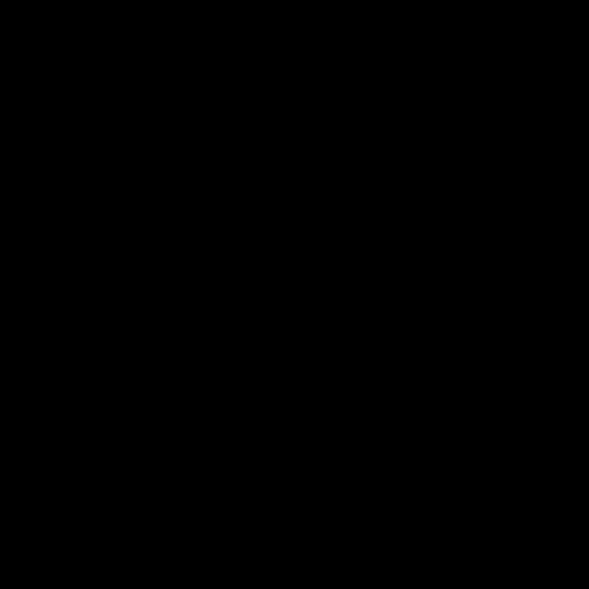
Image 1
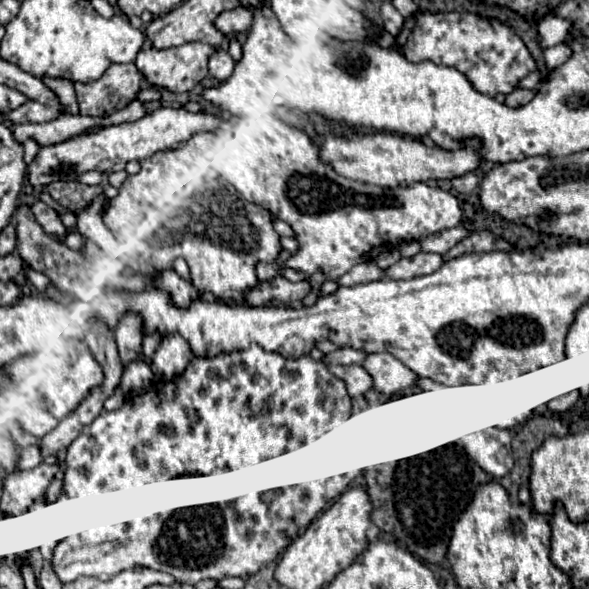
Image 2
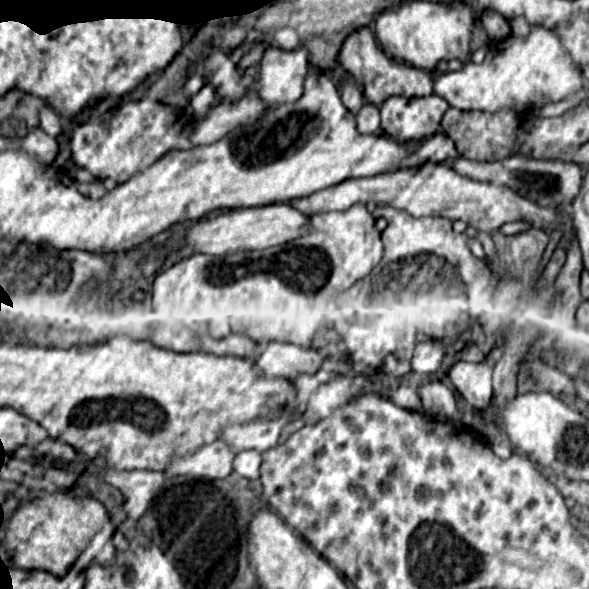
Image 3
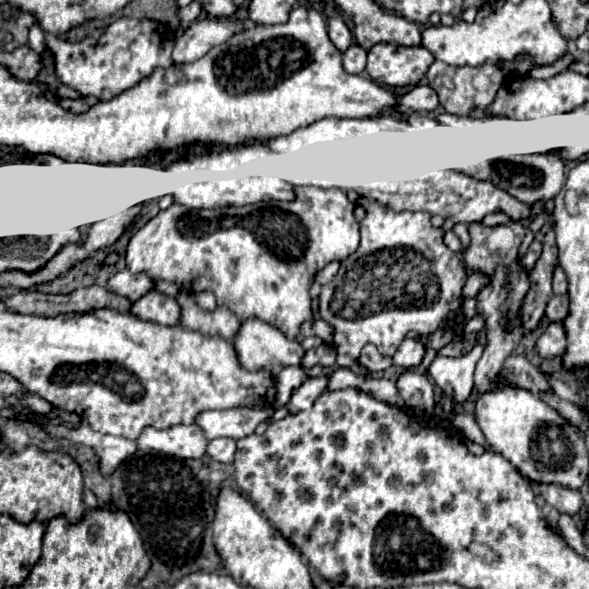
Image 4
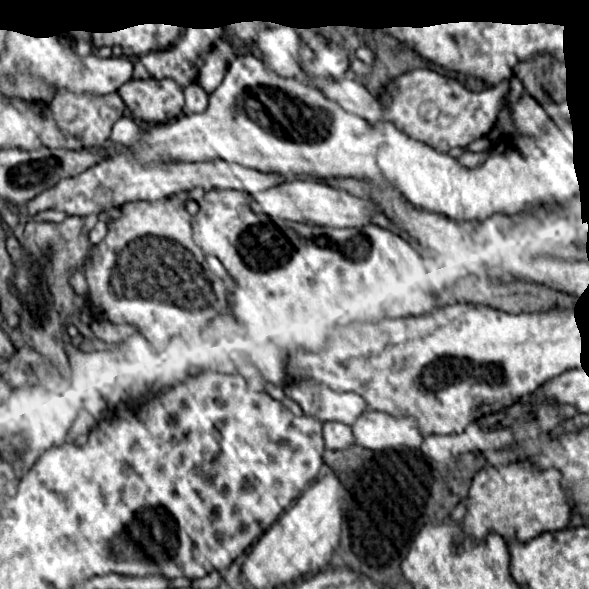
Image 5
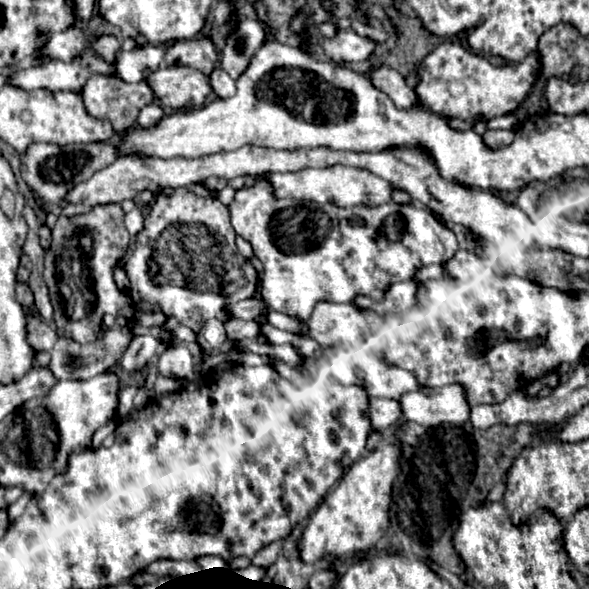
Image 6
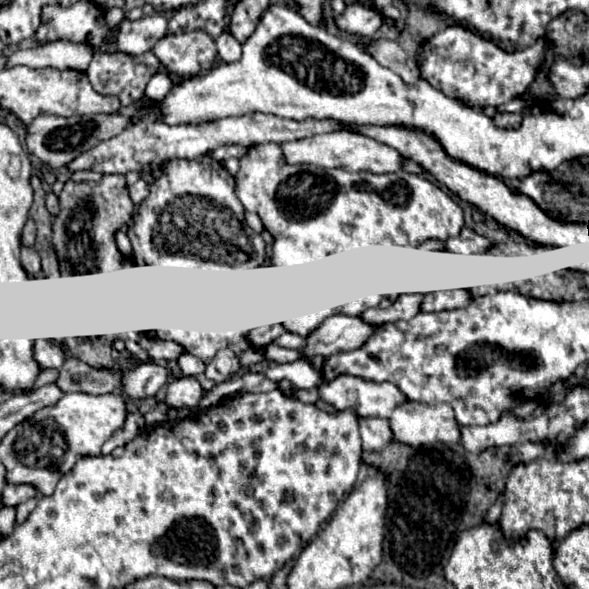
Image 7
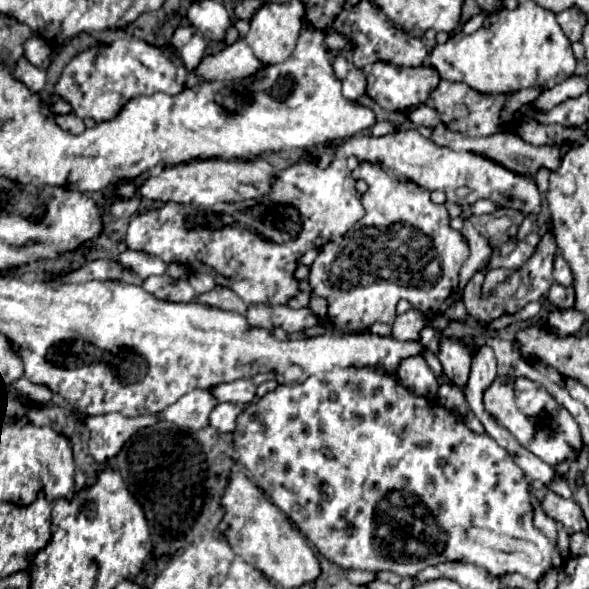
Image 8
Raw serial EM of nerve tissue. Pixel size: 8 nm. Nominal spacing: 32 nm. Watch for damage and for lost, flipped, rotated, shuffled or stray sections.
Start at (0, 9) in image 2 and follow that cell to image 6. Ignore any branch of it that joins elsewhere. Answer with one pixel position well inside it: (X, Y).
(12, 27)

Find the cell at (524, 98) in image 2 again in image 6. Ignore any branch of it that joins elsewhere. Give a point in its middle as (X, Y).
(494, 140)

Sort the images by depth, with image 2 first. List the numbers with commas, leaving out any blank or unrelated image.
2, 8, 3, 4, 5, 7, 6

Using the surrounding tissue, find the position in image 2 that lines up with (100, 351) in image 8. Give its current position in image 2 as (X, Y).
(487, 326)

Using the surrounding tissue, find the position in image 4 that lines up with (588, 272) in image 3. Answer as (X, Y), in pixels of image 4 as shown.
(562, 268)

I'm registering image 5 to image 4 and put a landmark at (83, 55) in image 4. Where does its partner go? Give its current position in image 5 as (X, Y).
(467, 104)

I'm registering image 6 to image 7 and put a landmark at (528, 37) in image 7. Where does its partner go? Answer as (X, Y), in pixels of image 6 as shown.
(520, 52)

